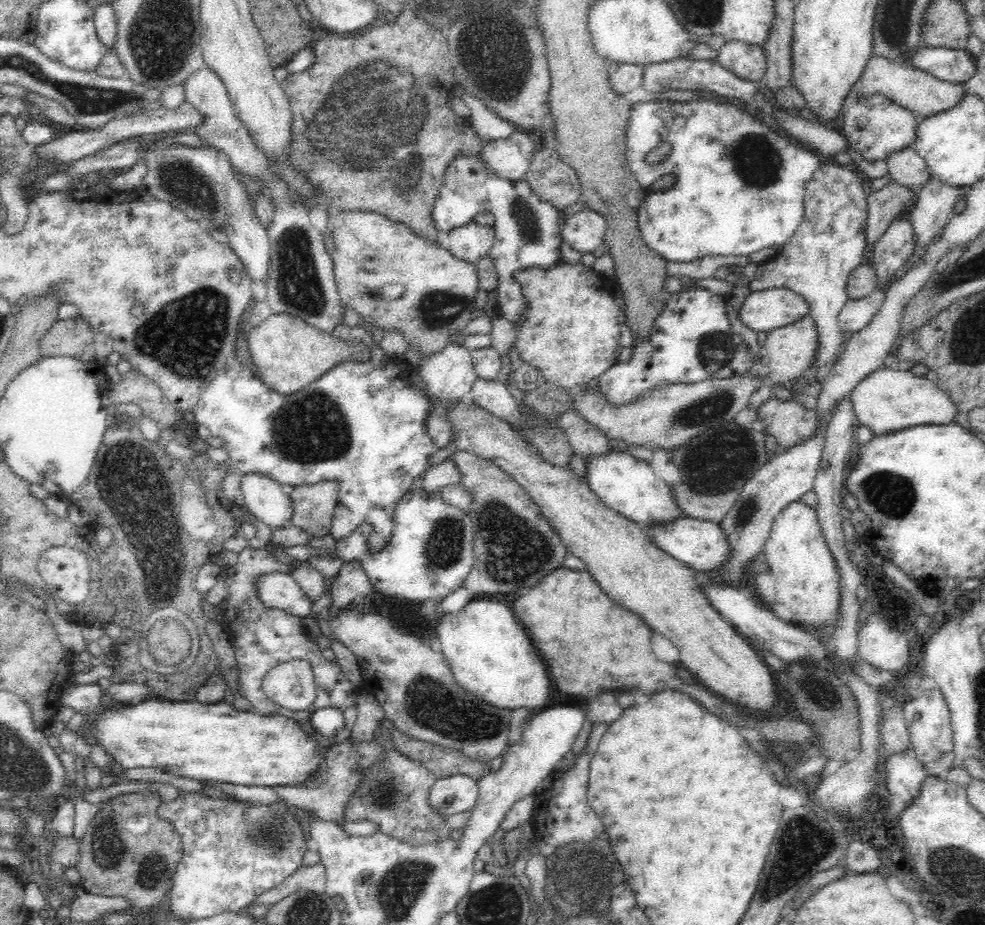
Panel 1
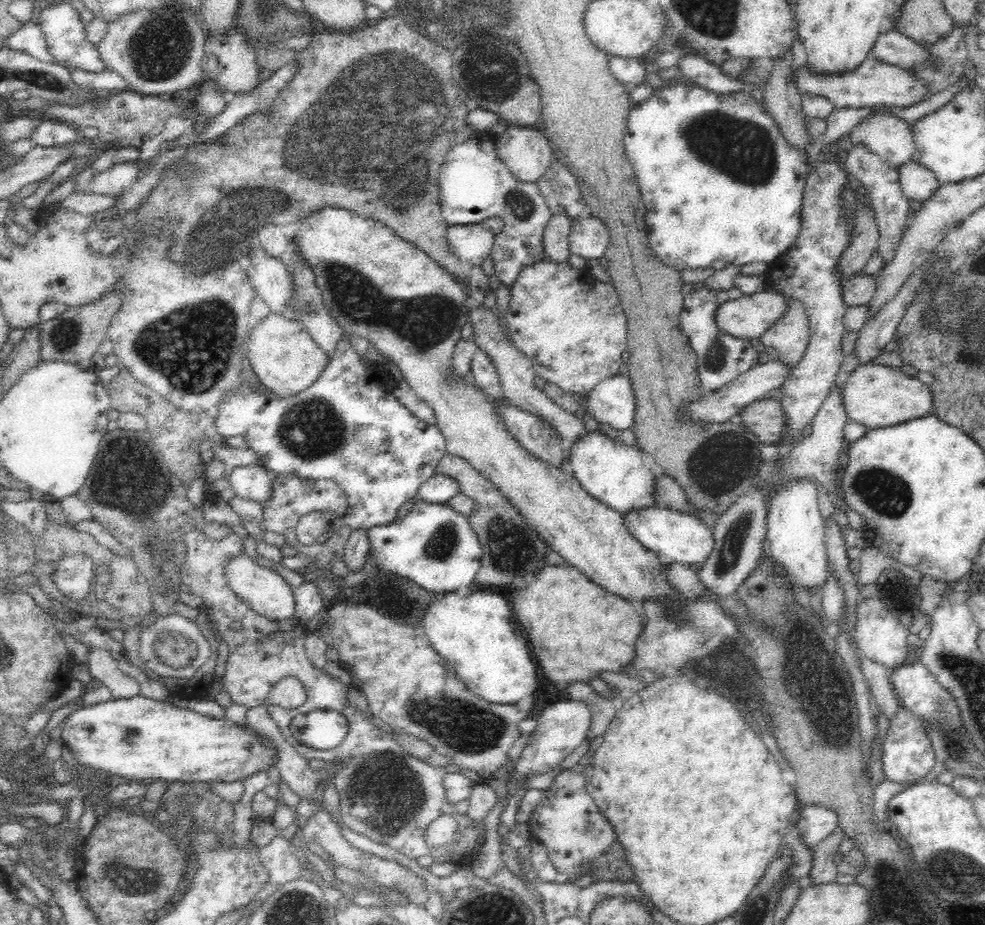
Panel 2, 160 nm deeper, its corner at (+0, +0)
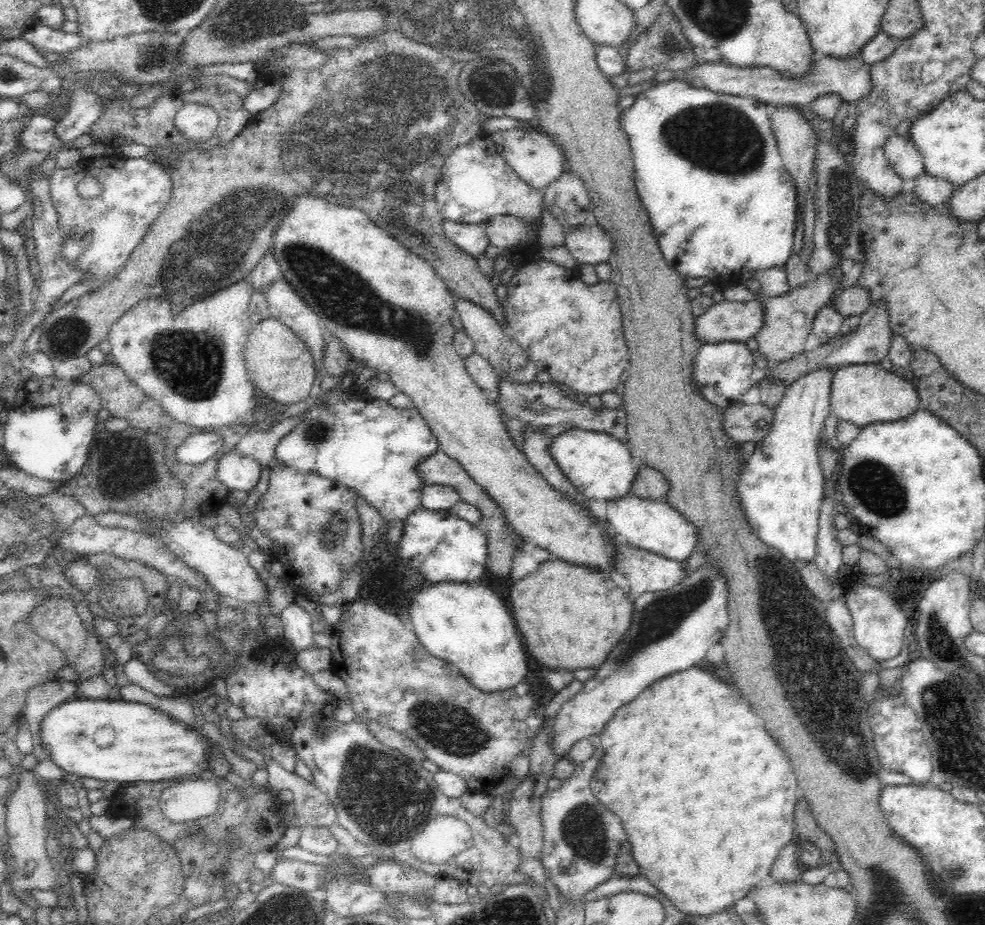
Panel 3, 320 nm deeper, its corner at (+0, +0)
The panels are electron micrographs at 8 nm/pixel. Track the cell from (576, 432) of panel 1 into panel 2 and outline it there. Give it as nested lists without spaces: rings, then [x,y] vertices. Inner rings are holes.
[[[480,305],[475,310],[470,310],[468,318],[473,328],[471,339],[476,343],[478,350],[486,352],[488,357],[491,358],[491,362],[496,368],[502,391],[510,405],[521,408],[521,410],[529,414],[541,417],[544,421],[552,424],[565,443],[572,443],[587,433],[584,424],[576,418],[576,414],[567,412],[564,408],[556,405],[543,390],[535,388],[534,379],[536,372],[530,357],[514,347],[512,340],[508,339],[508,335],[498,325],[497,316],[493,313],[492,308],[484,308]]]

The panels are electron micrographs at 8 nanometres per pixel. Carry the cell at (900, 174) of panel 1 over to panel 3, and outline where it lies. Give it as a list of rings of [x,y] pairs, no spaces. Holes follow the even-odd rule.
[[[926,173],[915,180],[913,192],[931,207],[945,210],[945,207],[949,206],[954,190],[955,186],[951,182]]]

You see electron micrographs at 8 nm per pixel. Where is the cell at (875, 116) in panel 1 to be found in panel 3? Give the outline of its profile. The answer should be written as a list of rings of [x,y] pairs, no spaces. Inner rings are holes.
[[[891,134],[883,150],[888,164],[902,180],[916,180],[926,174],[923,157],[912,139]]]

